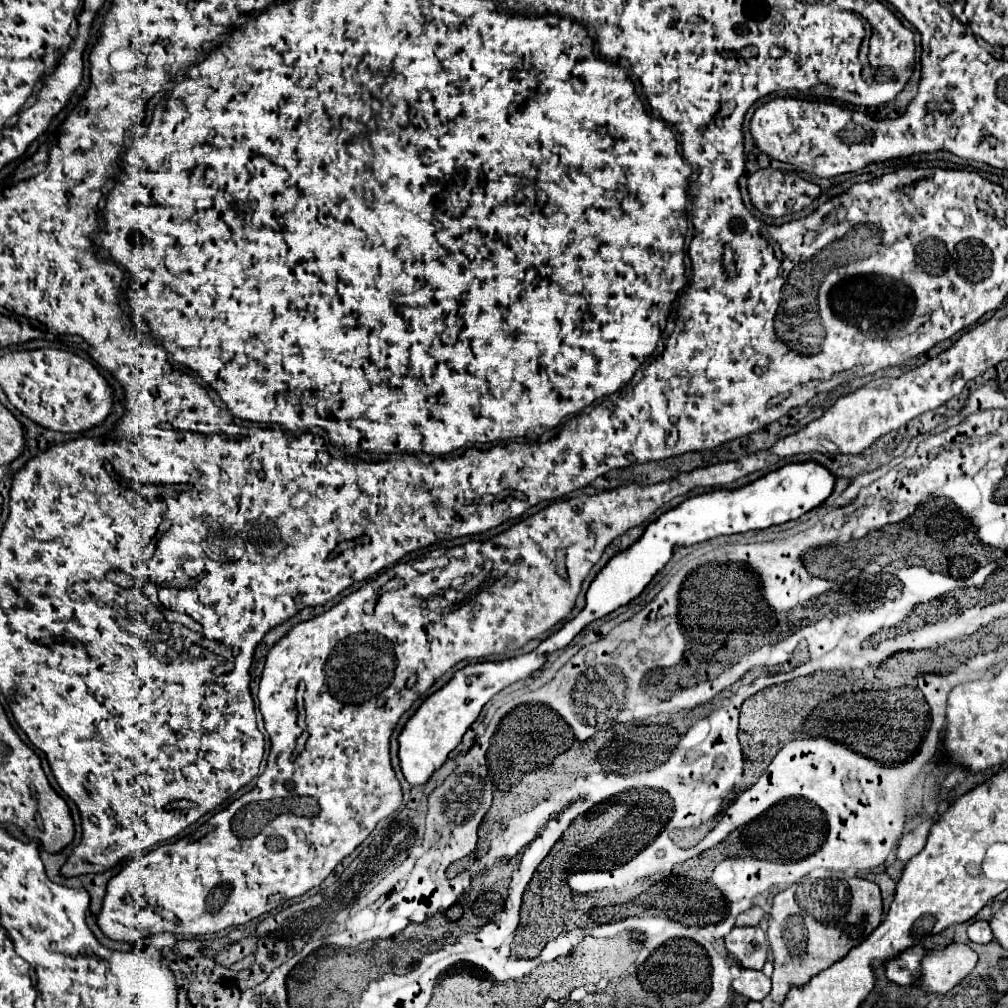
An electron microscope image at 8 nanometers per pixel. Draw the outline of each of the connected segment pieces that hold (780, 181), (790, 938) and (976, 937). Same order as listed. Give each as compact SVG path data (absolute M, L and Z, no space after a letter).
M757 170L747 180L753 206L765 216L785 216L801 212L819 196L819 186L781 170Z
M835 872L827 878L817 878L815 882L801 882L793 884L787 890L779 892L773 898L771 908L771 920L767 930L767 940L773 952L773 988L771 988L771 1000L775 1004L783 1004L789 988L803 988L803 984L809 984L809 980L819 974L821 970L829 968L833 962L841 960L853 946L861 944L865 936L869 936L881 922L883 916L883 902L881 902L881 890L875 882L865 878L845 878L841 872Z
M975 920L975 922L969 926L967 934L969 934L969 940L971 940L971 942L977 942L977 944L987 944L987 942L993 940L993 932L991 932L987 920Z

